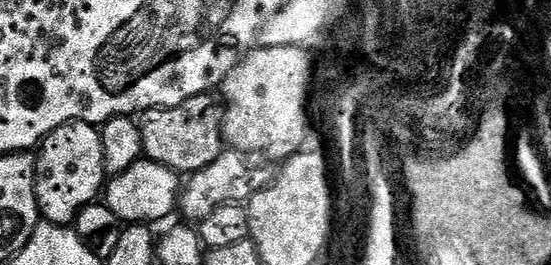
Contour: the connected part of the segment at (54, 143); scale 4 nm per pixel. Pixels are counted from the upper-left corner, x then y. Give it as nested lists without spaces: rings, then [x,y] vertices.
[[[69,122],[46,136],[35,154],[33,187],[40,217],[56,226],[72,227],[83,207],[96,203],[106,185],[101,131],[86,122]]]

